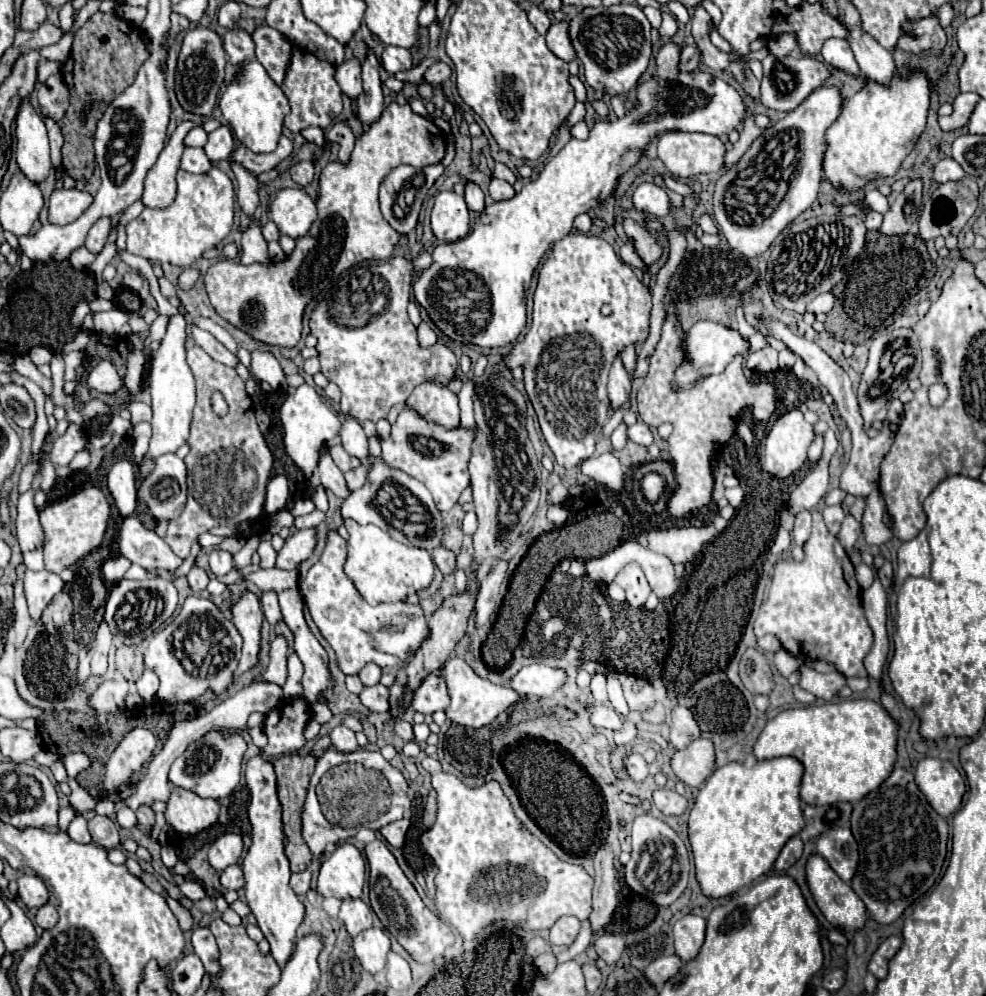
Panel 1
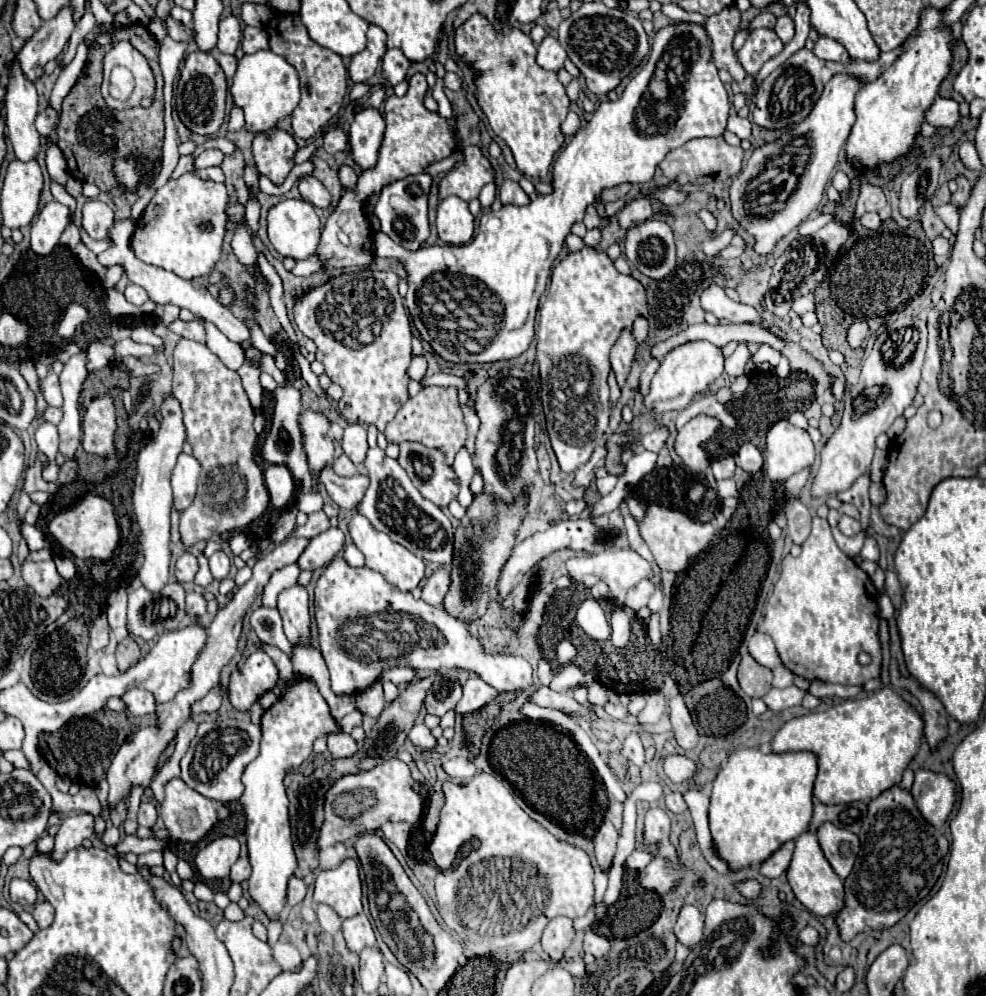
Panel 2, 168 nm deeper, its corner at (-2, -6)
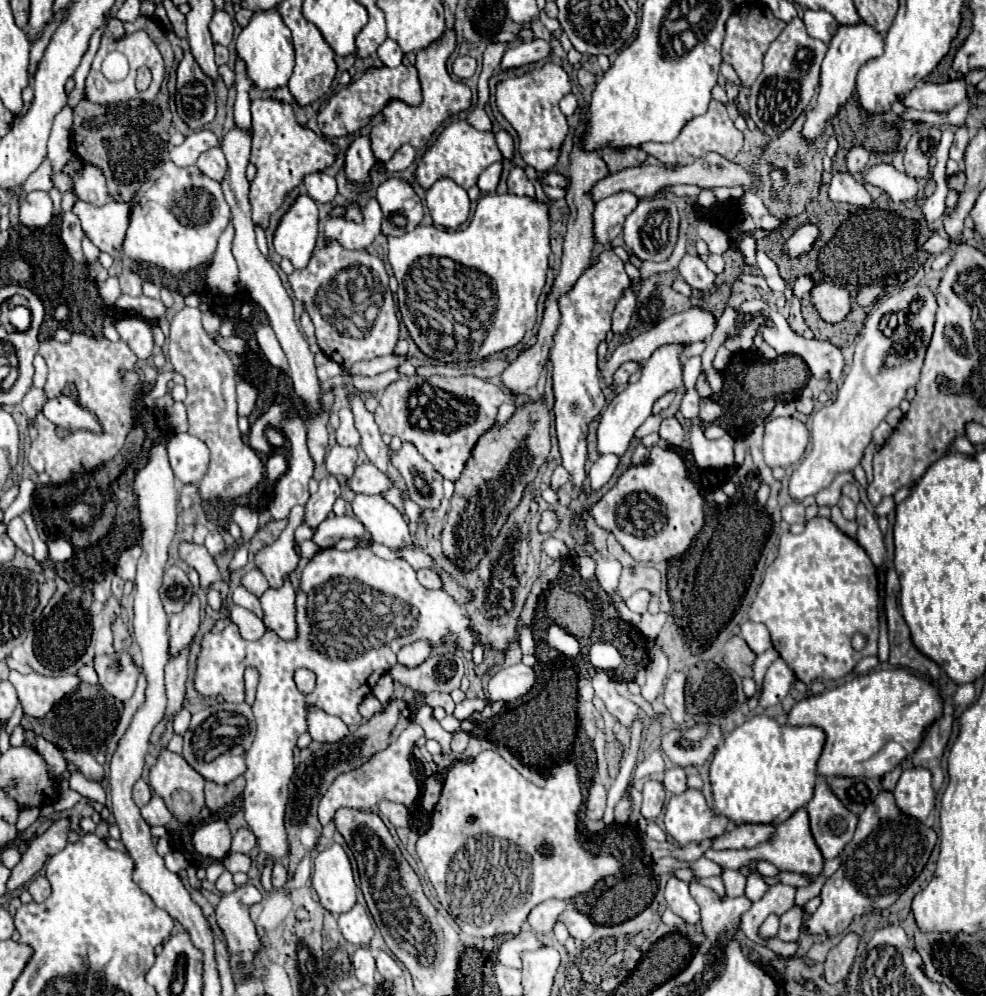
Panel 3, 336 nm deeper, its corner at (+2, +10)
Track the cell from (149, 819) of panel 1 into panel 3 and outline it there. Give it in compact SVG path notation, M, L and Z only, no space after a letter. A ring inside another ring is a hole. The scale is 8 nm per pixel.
M138 780L136 786L134 786L134 802L138 808L146 806L152 798L152 792L150 792L150 786L144 782L144 780Z

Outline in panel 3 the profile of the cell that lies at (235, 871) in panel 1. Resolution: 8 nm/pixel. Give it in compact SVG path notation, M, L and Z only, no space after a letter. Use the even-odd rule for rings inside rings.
M240 828L232 838L232 852L252 854L254 848L256 848L256 838L252 836L252 832L248 828Z

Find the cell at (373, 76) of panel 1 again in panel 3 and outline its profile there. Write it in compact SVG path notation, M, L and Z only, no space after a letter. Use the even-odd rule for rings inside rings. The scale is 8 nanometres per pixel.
M370 134L356 136L348 150L346 150L346 176L350 182L368 182L368 172L376 164L372 146L370 146Z

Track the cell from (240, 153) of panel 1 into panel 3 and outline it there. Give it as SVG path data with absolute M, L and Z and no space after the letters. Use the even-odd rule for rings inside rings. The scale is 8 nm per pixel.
M274 98L252 102L252 128L254 128L254 138L252 138L250 162L256 164L258 168L256 178L250 182L252 220L262 228L266 228L270 214L282 204L284 192L292 190L302 180L302 176L332 166L336 148L324 138L316 136L312 130L298 126L292 106Z

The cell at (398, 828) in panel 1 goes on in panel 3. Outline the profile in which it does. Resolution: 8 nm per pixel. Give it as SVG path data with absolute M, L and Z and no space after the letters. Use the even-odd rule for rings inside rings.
M380 802L380 812L390 820L390 824L394 828L404 828L409 826L410 813L404 804L396 804L396 802Z

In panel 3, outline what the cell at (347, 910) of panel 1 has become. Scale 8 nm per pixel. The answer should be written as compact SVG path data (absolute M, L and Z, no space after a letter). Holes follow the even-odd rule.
M360 904L338 916L338 928L344 934L344 938L356 946L366 946L374 936L370 916Z

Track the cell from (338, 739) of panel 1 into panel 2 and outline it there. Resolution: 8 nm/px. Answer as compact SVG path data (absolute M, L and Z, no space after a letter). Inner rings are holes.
M344 732L330 734L326 742L328 742L328 752L332 754L332 758L348 758L348 756L354 756L358 750L356 742Z

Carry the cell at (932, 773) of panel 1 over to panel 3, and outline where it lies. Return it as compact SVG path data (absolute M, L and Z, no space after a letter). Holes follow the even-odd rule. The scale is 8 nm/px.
M922 766L904 770L896 784L894 796L904 814L926 820L936 800L936 792L932 788L932 772Z

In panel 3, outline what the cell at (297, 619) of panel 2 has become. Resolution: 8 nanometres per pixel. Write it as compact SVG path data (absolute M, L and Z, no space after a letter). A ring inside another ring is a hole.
M294 506L288 516L288 526L282 530L280 538L256 554L258 568L264 572L272 588L280 588L284 578L290 576L300 562L300 556L294 550L294 530L300 524L300 516L304 516L304 508Z

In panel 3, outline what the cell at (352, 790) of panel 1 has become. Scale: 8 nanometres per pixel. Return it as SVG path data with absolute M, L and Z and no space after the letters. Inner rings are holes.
M410 724L386 750L376 752L360 768L356 768L352 772L346 772L346 774L340 774L332 782L332 786L328 788L324 798L320 800L320 808L318 808L320 824L326 826L328 822L332 822L336 810L342 808L342 806L354 808L354 810L372 810L374 806L378 806L378 802L392 800L392 802L400 802L400 804L410 808L420 796L418 782L416 782L416 778L410 770L410 752L412 752L414 742L422 734L424 732L418 724Z

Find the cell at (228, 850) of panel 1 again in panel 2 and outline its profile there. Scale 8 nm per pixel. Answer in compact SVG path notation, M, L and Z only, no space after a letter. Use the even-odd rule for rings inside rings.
M222 836L206 844L196 854L194 864L204 878L226 878L238 856L240 856L238 840L230 836Z

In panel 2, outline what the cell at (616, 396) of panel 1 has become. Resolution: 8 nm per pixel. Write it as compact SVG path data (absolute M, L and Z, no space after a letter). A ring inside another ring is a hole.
M628 326L618 336L618 340L616 340L616 344L612 346L612 352L610 352L612 370L616 372L620 386L624 386L624 382L626 382L626 376L628 376L630 366L634 362L634 352L636 352L636 340L634 340L634 334L632 334L632 326Z

